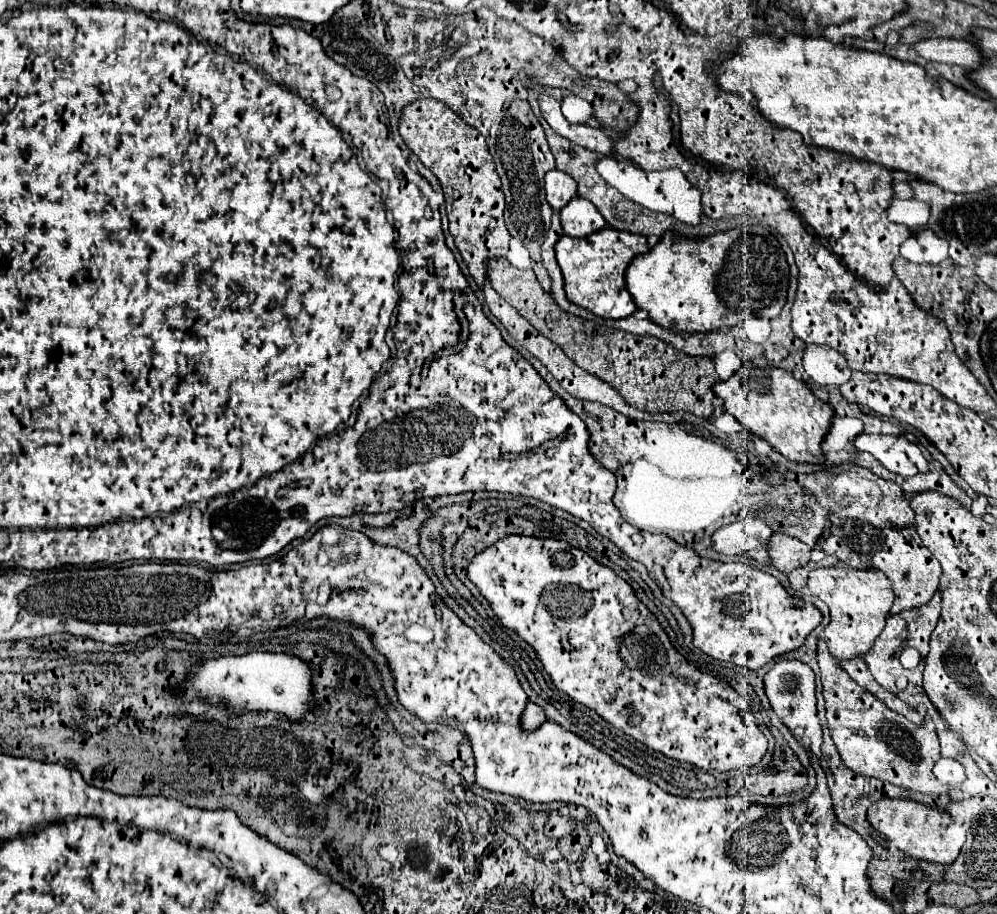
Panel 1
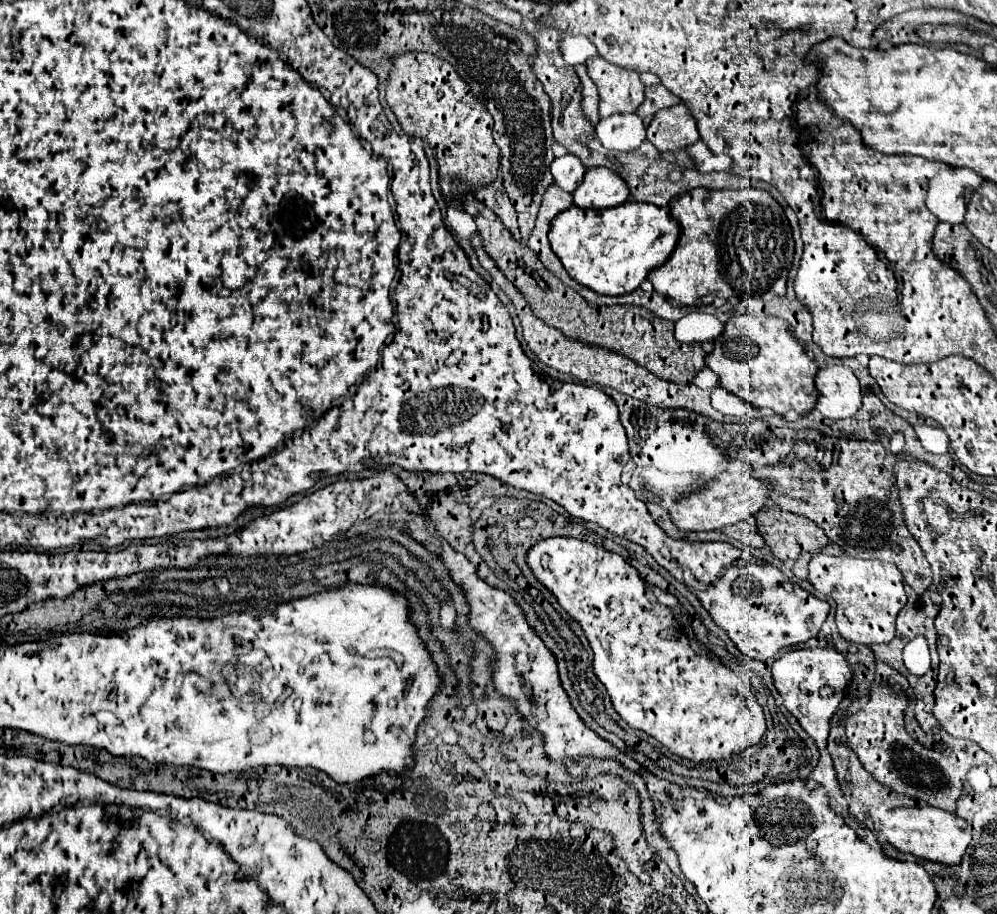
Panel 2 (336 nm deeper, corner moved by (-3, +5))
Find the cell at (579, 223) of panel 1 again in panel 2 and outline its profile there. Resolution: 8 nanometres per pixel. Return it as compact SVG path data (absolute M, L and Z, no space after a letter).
M607 167L587 169L583 183L573 191L575 205L581 209L607 209L629 199L625 181Z

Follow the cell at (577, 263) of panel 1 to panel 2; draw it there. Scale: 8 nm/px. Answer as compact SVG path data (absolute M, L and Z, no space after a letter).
M627 201L605 213L585 213L585 209L577 209L575 205L561 211L551 221L549 241L577 283L601 295L623 295L635 291L651 269L667 261L677 245L679 233L681 227L669 209Z

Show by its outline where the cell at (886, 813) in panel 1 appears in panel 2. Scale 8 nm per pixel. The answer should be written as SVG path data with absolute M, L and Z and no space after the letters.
M897 807L887 811L885 821L881 823L881 833L889 845L901 853L911 853L925 861L957 865L971 841L971 825L955 813L937 809L937 807Z

